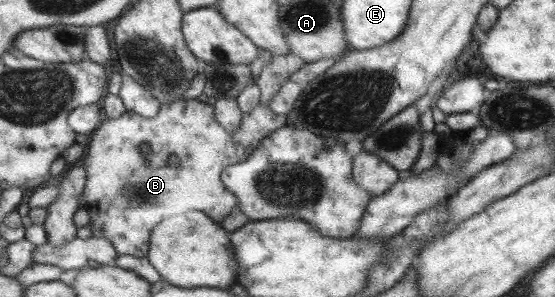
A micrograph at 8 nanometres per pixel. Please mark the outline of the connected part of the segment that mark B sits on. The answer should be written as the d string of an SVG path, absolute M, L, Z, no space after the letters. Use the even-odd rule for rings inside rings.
M185 98L163 104L160 115L155 118L141 116L135 111L126 112L121 118L106 118L90 137L89 153L84 160L84 166L89 171L85 207L92 214L89 227L94 236L109 238L121 254L148 257L152 250L154 228L167 217L203 211L222 223L236 208L242 208L240 197L225 184L224 172L233 165L248 161L267 136L287 126L288 117L275 112L269 105L261 104L245 115L239 130L229 131L218 119L215 101ZM143 144L150 145L150 153L143 152ZM173 154L180 159L177 167L167 165Z

